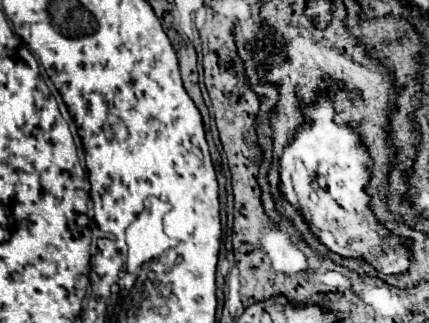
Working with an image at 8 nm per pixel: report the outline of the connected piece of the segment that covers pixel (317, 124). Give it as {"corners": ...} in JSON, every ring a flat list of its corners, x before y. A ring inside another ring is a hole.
{"corners":[[320,98,314,106,302,108,308,124,304,124,296,138,286,146,282,154,282,192,284,196,306,216,312,230,320,236,330,250,340,256,366,258,380,274,396,274,406,268,406,248,398,236,388,236,388,230,380,228,374,222,374,216,368,212,368,198,364,194,364,184,368,182,370,156,364,146,358,144,358,136,344,126,332,122,332,100],[306,168,316,176,314,190,310,194,310,206,306,210,298,204,298,196,292,188,292,170]]}

